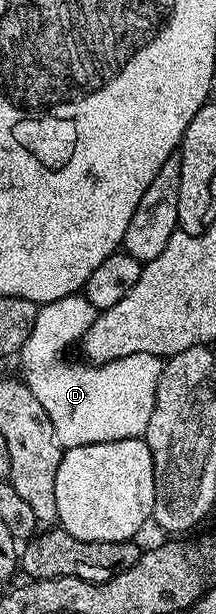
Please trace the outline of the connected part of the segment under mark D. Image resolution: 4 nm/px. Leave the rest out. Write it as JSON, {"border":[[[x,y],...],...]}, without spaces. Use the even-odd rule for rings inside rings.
{"border":[[[78,295],[66,296],[65,298],[57,298],[57,302],[49,302],[40,307],[39,313],[37,314],[37,322],[33,322],[33,330],[29,334],[29,338],[25,342],[21,353],[21,359],[23,359],[22,379],[29,386],[29,390],[33,390],[33,398],[37,398],[37,402],[41,402],[41,406],[45,406],[45,414],[49,414],[49,422],[53,426],[55,441],[59,443],[60,448],[64,450],[76,448],[77,446],[89,446],[90,444],[113,442],[114,440],[134,440],[142,437],[149,426],[149,414],[153,414],[155,395],[157,394],[157,382],[161,378],[164,361],[153,354],[133,354],[132,356],[126,356],[125,358],[114,360],[108,364],[90,364],[87,362],[82,362],[83,364],[66,364],[66,362],[63,361],[63,351],[65,351],[70,344],[75,343],[76,345],[81,338],[81,324],[79,328],[79,300],[80,297]]]}

